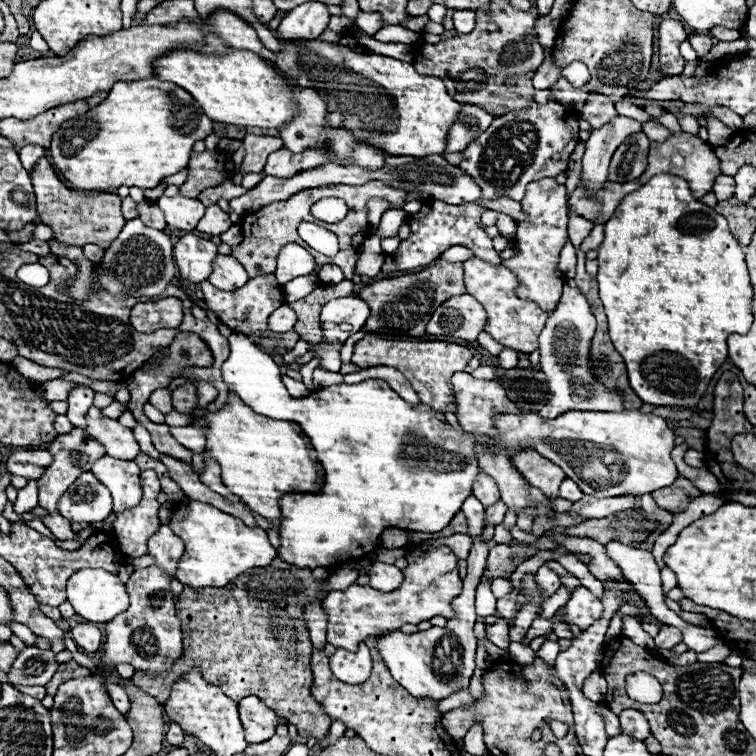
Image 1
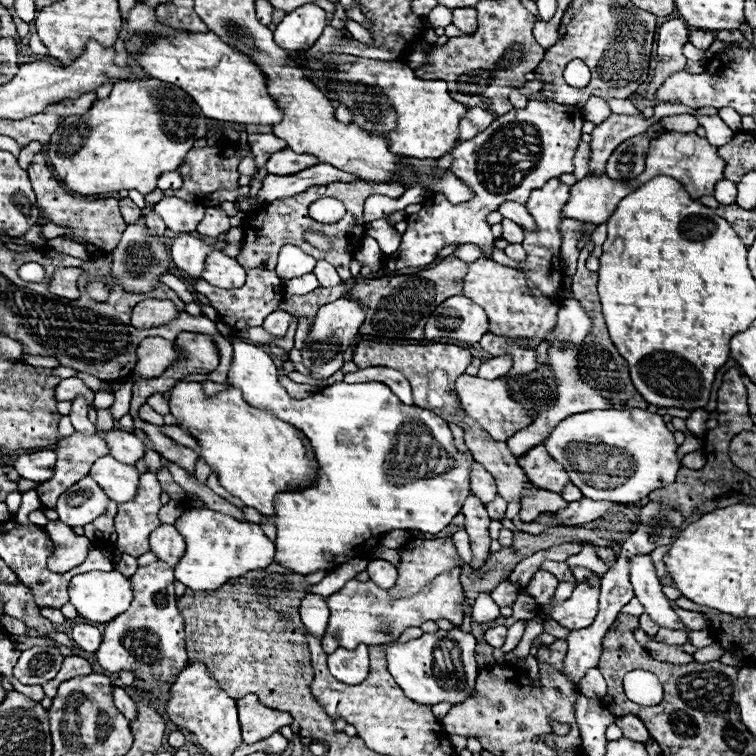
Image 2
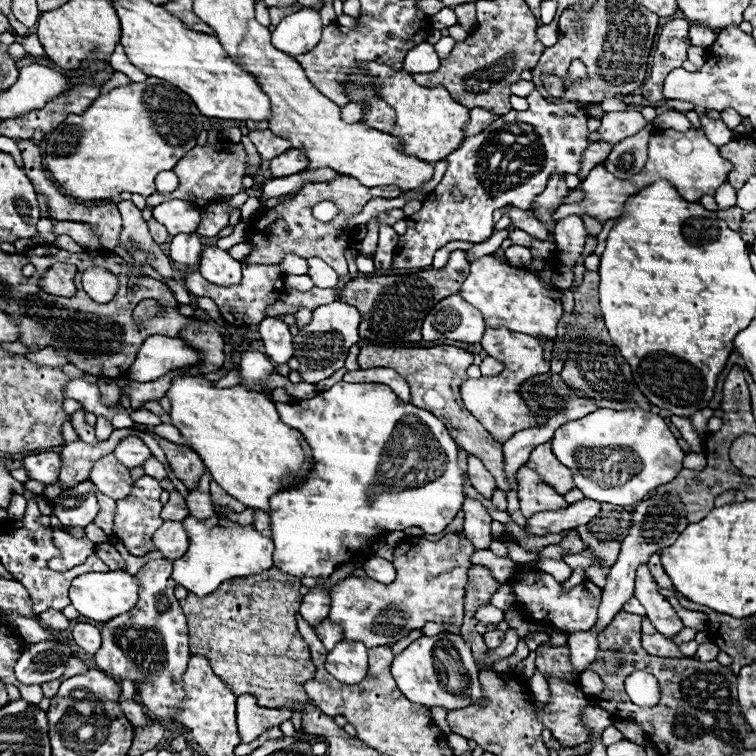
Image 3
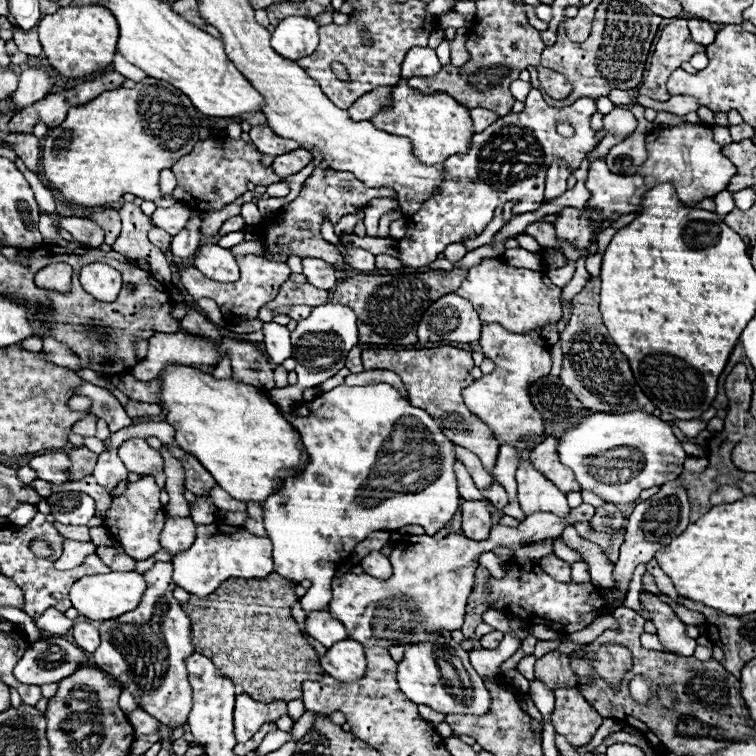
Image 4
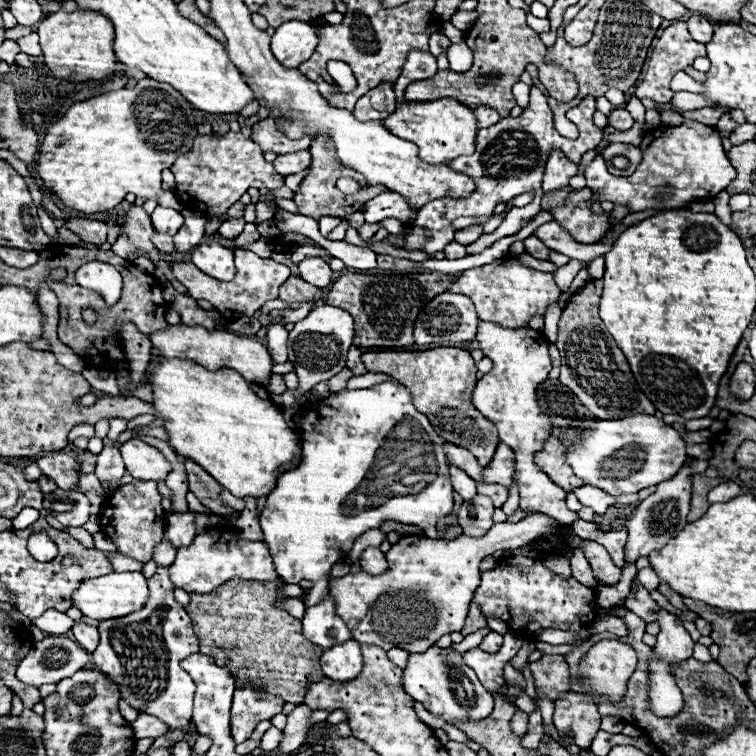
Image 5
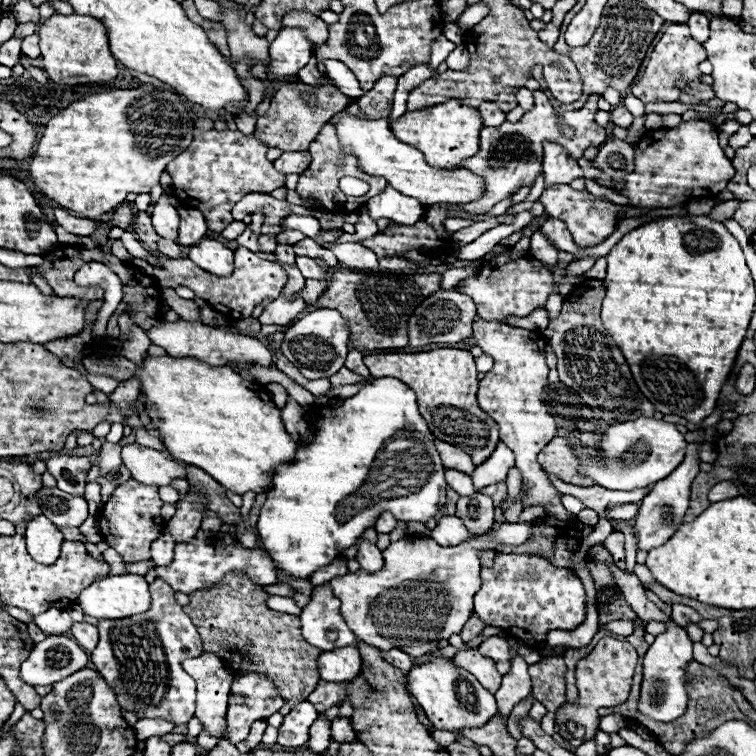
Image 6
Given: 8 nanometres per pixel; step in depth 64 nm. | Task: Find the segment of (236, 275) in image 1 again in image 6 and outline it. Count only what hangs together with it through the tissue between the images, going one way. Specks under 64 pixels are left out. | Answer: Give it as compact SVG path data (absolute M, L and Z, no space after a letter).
M204 238L200 244L194 244L194 248L188 250L188 258L214 276L230 276L234 270L234 252L212 238Z

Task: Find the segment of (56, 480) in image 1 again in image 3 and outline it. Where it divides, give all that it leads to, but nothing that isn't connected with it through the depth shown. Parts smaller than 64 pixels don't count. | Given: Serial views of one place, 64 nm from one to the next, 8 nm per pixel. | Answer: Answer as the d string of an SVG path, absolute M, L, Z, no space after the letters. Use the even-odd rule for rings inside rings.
M122 428L122 430L114 430L110 440L102 440L96 444L88 444L84 440L66 442L60 452L62 466L60 466L58 482L44 486L44 494L42 494L44 500L52 504L64 492L64 486L74 486L74 484L80 484L82 480L88 480L92 464L98 458L110 454L114 450L114 444L118 444L122 436L130 436L130 434L132 434L132 428ZM52 528L54 546L60 550L60 556L50 558L48 566L54 571L64 572L82 564L94 550L96 544L88 538L74 538L62 528Z

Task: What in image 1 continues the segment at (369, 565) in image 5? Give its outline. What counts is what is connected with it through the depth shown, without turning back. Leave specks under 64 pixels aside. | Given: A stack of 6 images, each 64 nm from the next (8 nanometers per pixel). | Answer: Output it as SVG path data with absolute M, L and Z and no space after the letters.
M376 562L370 572L370 586L380 590L380 592L394 592L396 588L400 588L402 584L402 570L392 566L392 564L382 564L382 562Z

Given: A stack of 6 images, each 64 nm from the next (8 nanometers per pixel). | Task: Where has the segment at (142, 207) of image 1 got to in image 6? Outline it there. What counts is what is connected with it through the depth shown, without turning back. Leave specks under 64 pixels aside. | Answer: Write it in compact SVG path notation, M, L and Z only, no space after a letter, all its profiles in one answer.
M160 238L158 240L158 252L166 254L170 258L182 258L182 248L178 248L178 244L168 240L168 238Z

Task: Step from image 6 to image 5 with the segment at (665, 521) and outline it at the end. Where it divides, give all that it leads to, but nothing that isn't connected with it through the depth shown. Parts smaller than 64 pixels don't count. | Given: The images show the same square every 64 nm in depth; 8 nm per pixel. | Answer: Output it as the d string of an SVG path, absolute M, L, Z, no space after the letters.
M686 464L678 472L678 476L658 484L658 490L646 500L642 500L632 512L628 520L628 542L624 546L624 566L636 562L638 558L648 558L652 550L658 550L668 544L668 540L678 536L678 532L682 532L682 528L688 524L686 516L690 510L690 474L692 470Z

